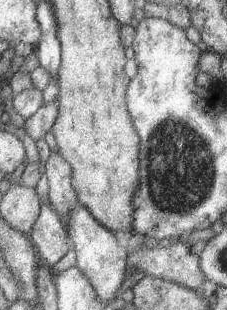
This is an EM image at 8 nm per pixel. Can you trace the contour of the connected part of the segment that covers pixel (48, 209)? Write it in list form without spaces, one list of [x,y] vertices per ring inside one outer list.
[[[51,201],[44,202],[42,215],[29,236],[38,247],[42,262],[50,265],[61,261],[73,247],[64,220]]]

